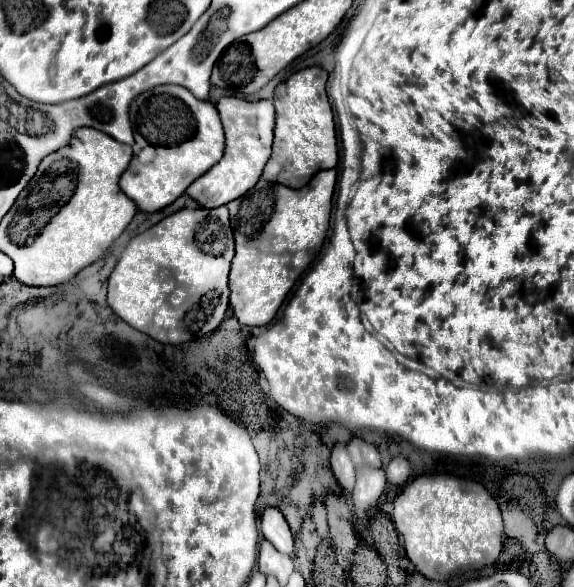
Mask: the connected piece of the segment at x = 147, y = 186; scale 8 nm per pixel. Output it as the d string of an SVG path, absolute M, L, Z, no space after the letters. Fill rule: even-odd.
M158 86L154 90L148 90L144 94L170 94L174 98L180 98L192 112L194 122L196 122L196 134L194 138L184 142L184 136L178 144L152 144L156 146L156 156L150 164L140 164L140 162L130 162L128 170L120 178L120 188L122 192L142 210L142 212L156 212L162 210L164 206L172 204L178 196L184 194L184 190L200 178L204 172L208 172L218 160L222 158L224 152L224 132L222 132L222 122L218 116L218 110L212 102L200 102L194 98L192 92L188 92L182 86Z

